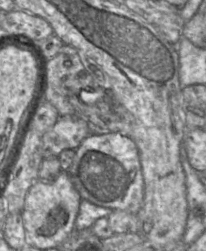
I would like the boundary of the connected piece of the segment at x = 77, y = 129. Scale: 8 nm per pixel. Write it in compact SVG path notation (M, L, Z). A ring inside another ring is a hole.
M59 116L55 125L41 136L42 157L58 157L63 150L76 150L90 134L89 125L84 119Z

